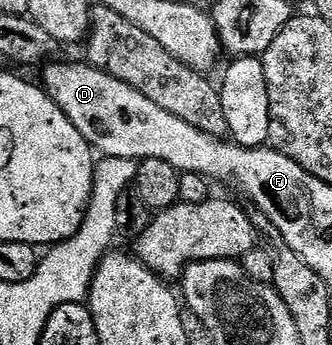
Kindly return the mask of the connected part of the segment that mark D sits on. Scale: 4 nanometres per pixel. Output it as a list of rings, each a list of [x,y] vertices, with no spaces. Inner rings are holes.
[[[88,62],[51,64],[43,72],[42,83],[57,107],[100,153],[128,156],[140,162],[163,159],[183,174],[191,168],[203,168],[199,164],[199,147],[207,144],[209,133],[166,112],[134,83],[115,76],[118,75]]]

